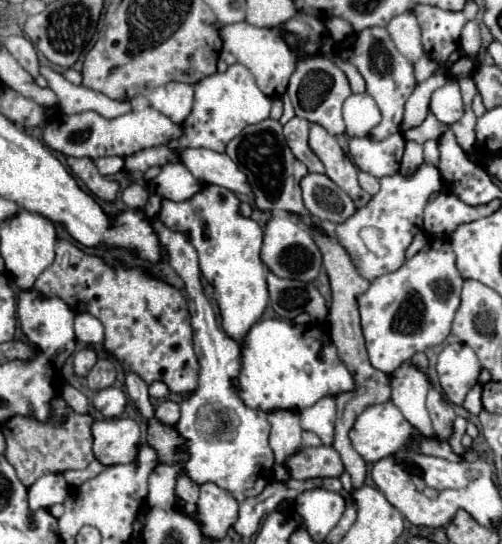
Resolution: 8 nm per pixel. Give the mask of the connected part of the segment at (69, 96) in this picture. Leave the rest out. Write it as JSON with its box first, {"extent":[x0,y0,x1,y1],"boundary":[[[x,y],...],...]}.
{"extent":[40,67,130,119],"boundary":[[[40,67],[40,73],[46,77],[48,87],[58,95],[60,111],[66,115],[82,113],[82,111],[96,111],[106,119],[114,119],[118,115],[130,113],[128,101],[114,101],[98,91],[92,91],[82,85],[72,85],[64,79],[64,75],[56,73],[50,67]]]}

